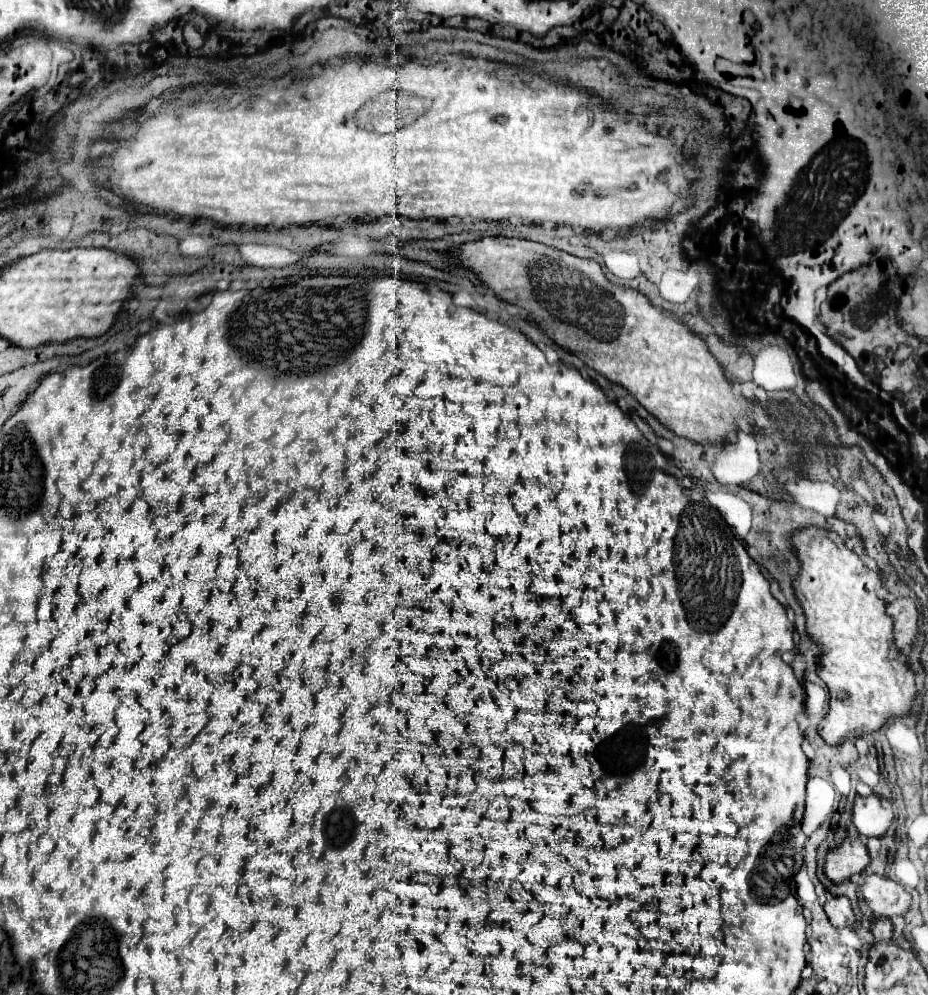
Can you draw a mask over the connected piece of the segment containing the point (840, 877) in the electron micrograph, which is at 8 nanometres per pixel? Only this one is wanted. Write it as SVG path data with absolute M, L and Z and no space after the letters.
M844 840L826 854L824 874L832 882L844 882L852 874L860 874L870 862L870 854L862 840Z

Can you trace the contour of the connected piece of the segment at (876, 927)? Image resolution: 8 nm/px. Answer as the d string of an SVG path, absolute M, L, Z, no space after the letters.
M874 916L872 926L870 926L870 932L874 934L876 940L886 940L886 942L890 942L890 940L892 940L892 922L890 922L888 918Z

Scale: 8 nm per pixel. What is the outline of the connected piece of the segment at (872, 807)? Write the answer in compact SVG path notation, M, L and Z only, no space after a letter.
M856 796L856 804L852 806L852 822L856 826L856 830L860 832L862 838L870 838L870 836L884 836L886 830L890 828L890 824L894 822L894 812L892 812L892 804L884 798L884 796Z

